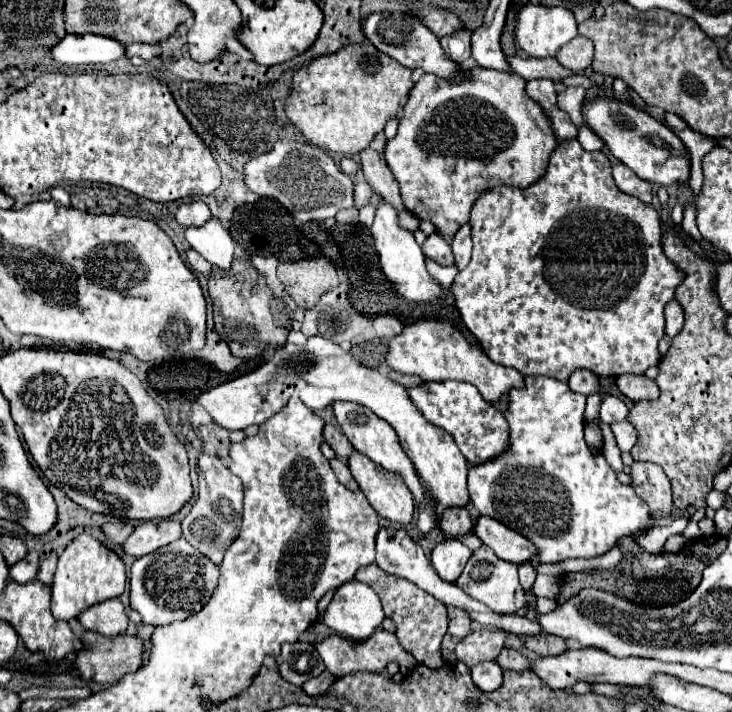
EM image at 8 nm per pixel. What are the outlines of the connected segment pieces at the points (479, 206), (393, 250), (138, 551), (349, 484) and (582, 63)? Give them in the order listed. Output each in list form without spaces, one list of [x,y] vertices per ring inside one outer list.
[[[577,140],[565,142],[555,148],[549,160],[549,168],[541,180],[531,184],[531,188],[507,188],[497,186],[483,192],[471,210],[471,236],[473,236],[473,256],[467,268],[463,268],[451,286],[455,294],[455,306],[461,312],[465,326],[481,342],[485,354],[503,366],[517,368],[523,376],[549,376],[561,382],[569,380],[569,374],[577,368],[587,368],[597,376],[621,376],[621,374],[645,374],[647,368],[659,362],[659,340],[665,336],[663,308],[675,298],[675,290],[685,280],[685,272],[671,264],[661,246],[661,224],[655,208],[643,204],[639,198],[621,192],[611,178],[611,164],[603,152],[585,152]]]
[[[375,198],[375,222],[371,226],[373,238],[375,238],[375,248],[379,252],[379,262],[385,272],[385,276],[391,280],[391,284],[397,288],[397,292],[413,302],[429,302],[429,304],[441,304],[445,302],[445,296],[449,294],[449,288],[443,288],[425,268],[425,256],[421,246],[415,242],[413,234],[405,230],[399,224],[399,212],[389,204],[379,198]]]
[[[153,520],[153,522],[141,522],[133,534],[125,540],[123,548],[127,554],[139,558],[149,552],[155,552],[157,548],[163,548],[163,544],[169,544],[181,536],[181,526],[177,520]]]
[[[333,458],[333,460],[331,460],[331,468],[333,468],[333,472],[335,472],[337,480],[339,480],[345,488],[349,488],[349,490],[357,490],[357,488],[359,488],[359,486],[357,486],[357,482],[353,480],[353,476],[351,476],[349,468],[347,468],[341,460]]]
[[[575,36],[575,40],[559,48],[557,60],[569,70],[575,70],[575,72],[587,70],[593,62],[593,42],[585,36]]]

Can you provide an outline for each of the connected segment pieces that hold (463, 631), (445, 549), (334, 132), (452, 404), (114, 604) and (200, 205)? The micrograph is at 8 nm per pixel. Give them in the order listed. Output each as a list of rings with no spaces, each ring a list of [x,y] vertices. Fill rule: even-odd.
[[[447,606],[447,612],[449,612],[449,634],[455,638],[465,638],[471,632],[469,630],[471,618],[461,608],[455,606]]]
[[[449,538],[433,548],[431,560],[433,560],[433,568],[445,582],[455,582],[463,572],[469,556],[473,556],[473,550],[469,550],[457,538]]]
[[[365,40],[363,44],[349,44],[335,54],[319,56],[299,68],[293,74],[291,92],[285,100],[285,114],[307,142],[351,158],[373,142],[389,118],[399,114],[401,98],[411,88],[411,70]]]
[[[457,380],[425,382],[417,388],[409,388],[407,392],[429,422],[447,430],[455,438],[459,450],[463,452],[469,464],[481,464],[485,460],[491,460],[507,446],[509,440],[507,420],[499,410],[495,410],[489,402],[481,398],[479,390],[473,384]]]
[[[113,598],[95,604],[93,608],[85,608],[85,612],[79,616],[79,622],[87,630],[95,630],[103,636],[117,636],[127,630],[127,612],[121,600]]]
[[[193,200],[193,202],[183,202],[177,212],[175,212],[175,220],[181,226],[201,226],[211,218],[211,212],[207,208],[207,204],[203,200]]]

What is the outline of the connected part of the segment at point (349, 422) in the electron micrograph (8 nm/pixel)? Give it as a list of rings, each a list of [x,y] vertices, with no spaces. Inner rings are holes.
[[[335,402],[333,404],[333,410],[335,410],[335,416],[337,416],[337,422],[343,430],[343,434],[349,438],[349,442],[353,444],[353,448],[357,452],[363,452],[365,456],[369,456],[375,464],[379,464],[381,468],[385,468],[387,472],[393,472],[397,476],[403,478],[405,486],[409,488],[409,492],[413,494],[415,502],[417,502],[417,508],[419,508],[419,518],[417,518],[417,528],[421,532],[429,532],[433,528],[439,526],[439,518],[437,518],[437,512],[435,512],[435,504],[433,500],[429,498],[429,494],[425,492],[423,484],[421,484],[421,478],[413,466],[413,462],[409,460],[409,456],[405,454],[405,450],[401,448],[399,440],[397,440],[397,434],[395,430],[385,422],[381,420],[379,416],[375,416],[373,412],[369,412],[369,408],[363,408],[361,404],[353,404],[353,402]]]

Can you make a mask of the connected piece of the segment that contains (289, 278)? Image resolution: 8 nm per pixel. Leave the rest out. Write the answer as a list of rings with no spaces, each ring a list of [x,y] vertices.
[[[323,256],[311,260],[281,262],[277,266],[277,276],[293,302],[305,310],[313,308],[321,294],[333,290],[339,284],[335,266]]]

